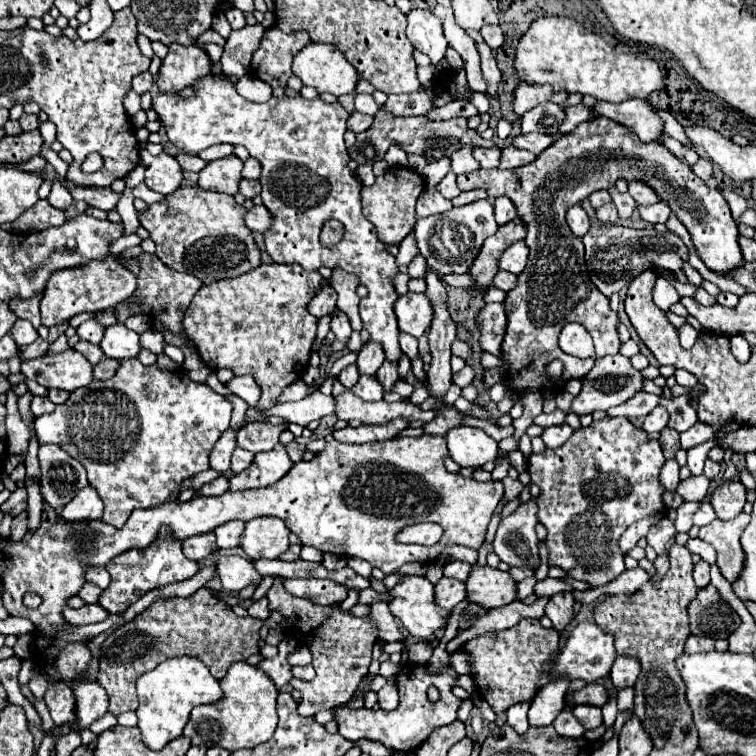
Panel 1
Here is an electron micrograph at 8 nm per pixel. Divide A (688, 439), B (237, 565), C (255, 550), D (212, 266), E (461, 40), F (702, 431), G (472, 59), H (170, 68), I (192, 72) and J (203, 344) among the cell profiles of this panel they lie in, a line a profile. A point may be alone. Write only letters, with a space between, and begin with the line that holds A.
A F
B
C
D
E G
H I
J

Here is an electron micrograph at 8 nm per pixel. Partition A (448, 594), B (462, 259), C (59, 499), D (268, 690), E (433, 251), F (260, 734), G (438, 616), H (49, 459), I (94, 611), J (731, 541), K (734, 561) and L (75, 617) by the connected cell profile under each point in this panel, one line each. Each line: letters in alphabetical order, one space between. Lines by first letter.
A
B E
C H
D F
G
I L
J K

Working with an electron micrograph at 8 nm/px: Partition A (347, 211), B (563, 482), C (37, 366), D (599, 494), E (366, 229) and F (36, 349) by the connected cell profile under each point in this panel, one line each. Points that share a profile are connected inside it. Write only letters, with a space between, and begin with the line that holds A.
A E
B D
C
F

